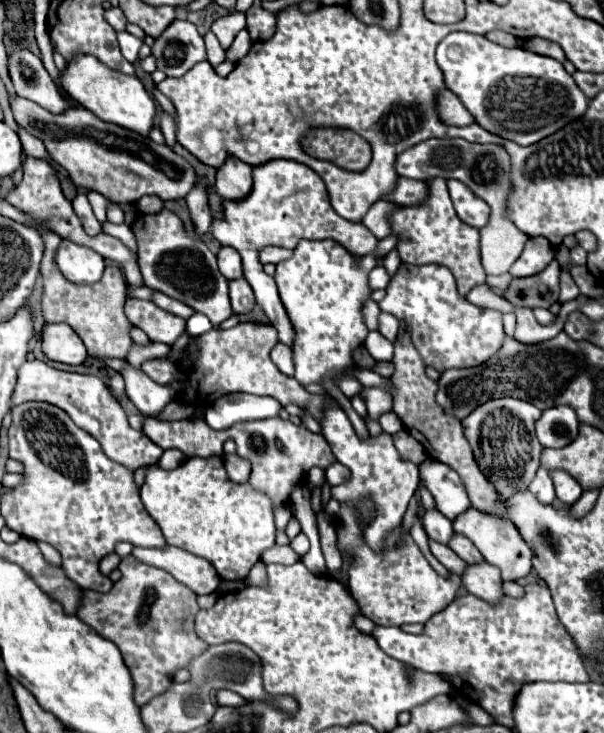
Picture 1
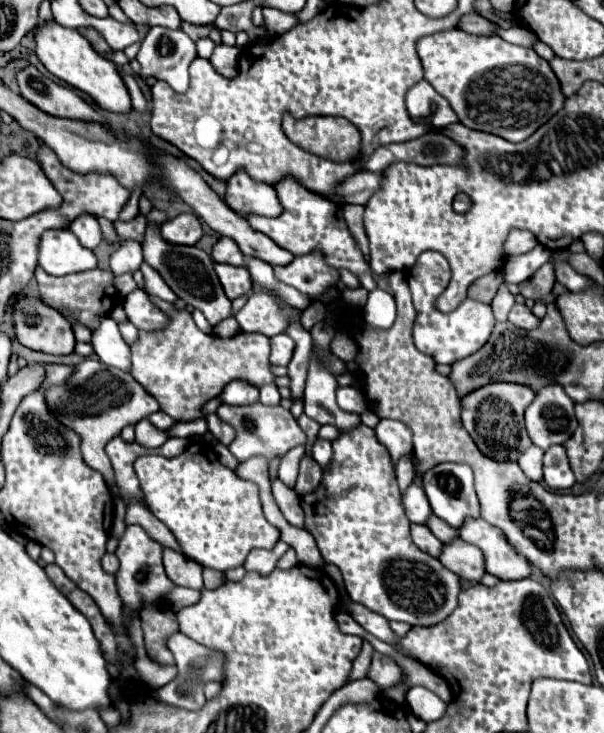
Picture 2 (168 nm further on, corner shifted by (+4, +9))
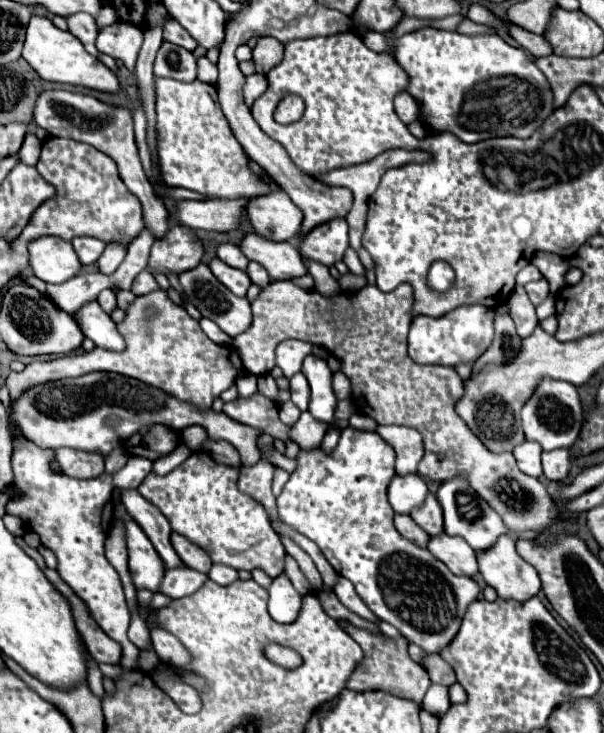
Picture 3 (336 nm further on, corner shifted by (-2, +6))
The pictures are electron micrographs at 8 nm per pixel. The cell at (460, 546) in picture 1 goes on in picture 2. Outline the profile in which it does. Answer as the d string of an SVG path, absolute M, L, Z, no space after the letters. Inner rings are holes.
M431 514L431 516L427 518L425 526L427 526L443 544L451 542L451 540L457 536L457 532L451 532L451 528L447 528L447 524L443 524L443 520L439 520L435 514Z

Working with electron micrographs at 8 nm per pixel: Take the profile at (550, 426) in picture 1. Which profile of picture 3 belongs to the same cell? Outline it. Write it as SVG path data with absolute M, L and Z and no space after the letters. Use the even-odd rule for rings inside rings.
M543 379L535 389L535 393L531 395L531 399L525 403L521 411L521 419L523 419L525 437L529 441L537 441L545 451L573 447L583 427L583 411L581 411L581 401L575 385L567 381Z

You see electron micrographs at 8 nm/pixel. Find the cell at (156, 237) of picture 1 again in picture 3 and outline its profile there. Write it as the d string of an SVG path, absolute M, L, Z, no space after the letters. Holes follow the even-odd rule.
M199 263L197 267L193 267L189 271L183 271L179 275L179 283L181 283L185 295L189 297L189 301L201 311L201 315L215 321L229 337L237 337L239 333L245 331L245 327L251 325L249 301L241 299L241 297L233 295L229 289L225 289L223 283L209 271L209 267L205 263Z

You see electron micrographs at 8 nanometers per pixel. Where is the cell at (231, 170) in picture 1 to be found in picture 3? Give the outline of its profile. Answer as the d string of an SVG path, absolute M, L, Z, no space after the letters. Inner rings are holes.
M281 191L281 197L251 197L245 211L253 229L271 241L293 239L303 219L301 211L297 211L297 205L285 195L285 191Z

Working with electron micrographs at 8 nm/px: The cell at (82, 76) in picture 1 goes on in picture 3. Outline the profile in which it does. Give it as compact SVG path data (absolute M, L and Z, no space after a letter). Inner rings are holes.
M33 15L27 27L27 39L23 47L23 59L29 61L29 65L39 73L41 79L45 81L59 81L59 83L69 83L69 85L79 85L95 91L105 91L105 93L117 93L119 91L119 79L115 77L113 71L109 71L99 59L89 55L83 47L83 43L69 31L57 29L51 19Z

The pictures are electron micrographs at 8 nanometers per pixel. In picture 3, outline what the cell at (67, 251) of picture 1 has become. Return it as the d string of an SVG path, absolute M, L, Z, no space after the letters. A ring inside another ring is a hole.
M39 237L31 241L29 255L35 277L45 283L65 283L83 267L73 251L73 245L57 237Z

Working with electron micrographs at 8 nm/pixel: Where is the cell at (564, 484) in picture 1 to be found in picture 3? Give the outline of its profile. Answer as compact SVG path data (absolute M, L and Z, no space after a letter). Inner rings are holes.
M567 449L543 451L543 475L549 481L563 481L571 471L571 455Z

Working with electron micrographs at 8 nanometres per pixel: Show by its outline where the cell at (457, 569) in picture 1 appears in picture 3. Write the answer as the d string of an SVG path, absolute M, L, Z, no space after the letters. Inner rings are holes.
M395 515L395 527L397 531L401 531L403 537L407 537L409 541L413 541L419 547L427 547L431 535L425 533L409 515Z

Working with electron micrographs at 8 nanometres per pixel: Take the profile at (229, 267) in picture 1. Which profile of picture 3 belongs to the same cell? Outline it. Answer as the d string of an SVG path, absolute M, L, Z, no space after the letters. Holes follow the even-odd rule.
M221 243L219 245L219 249L217 249L217 257L223 261L223 263L227 263L227 265L231 265L231 267L235 267L235 269L247 269L247 265L249 265L249 259L241 253L241 249L237 247L237 245L233 245L233 243Z

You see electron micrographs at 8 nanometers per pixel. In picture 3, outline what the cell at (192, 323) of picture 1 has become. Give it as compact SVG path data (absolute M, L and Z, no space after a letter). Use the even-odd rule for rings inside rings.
M203 317L199 323L201 323L203 333L205 333L213 343L219 343L219 345L229 345L229 343L231 343L231 337L225 335L211 319L205 319L205 317Z

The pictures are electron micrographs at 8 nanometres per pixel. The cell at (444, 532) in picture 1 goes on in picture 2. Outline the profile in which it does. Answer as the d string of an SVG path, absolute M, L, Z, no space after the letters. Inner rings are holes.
M411 484L407 492L401 494L401 502L403 502L405 516L409 518L409 522L415 522L415 524L427 522L427 516L431 514L431 506L427 504L427 496L421 486Z

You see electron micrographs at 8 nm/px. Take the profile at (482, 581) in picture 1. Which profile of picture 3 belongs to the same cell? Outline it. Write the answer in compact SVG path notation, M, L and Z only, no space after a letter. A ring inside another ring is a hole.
M441 533L437 537L431 537L427 549L457 575L473 577L475 573L479 573L475 551L461 537L451 537L447 533Z

